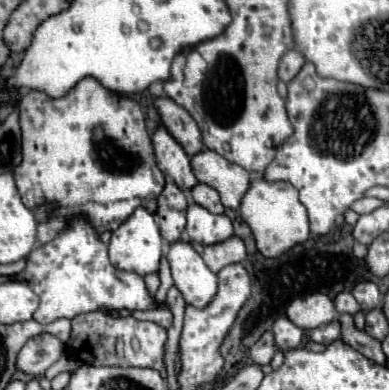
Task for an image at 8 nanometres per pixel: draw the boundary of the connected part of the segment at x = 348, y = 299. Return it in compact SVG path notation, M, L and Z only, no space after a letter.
M346 290L340 292L340 294L336 294L336 298L334 298L334 306L336 306L338 312L348 312L348 314L356 314L356 312L360 310L356 298L354 298L350 292L346 292Z

